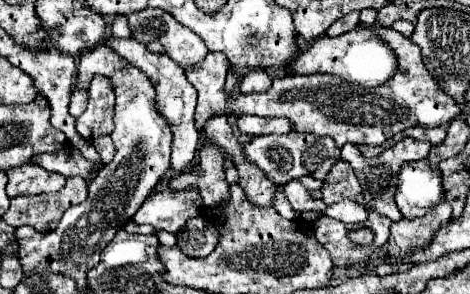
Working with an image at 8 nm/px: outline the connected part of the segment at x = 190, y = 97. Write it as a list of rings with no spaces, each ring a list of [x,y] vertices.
[[[110,38],[106,40],[124,60],[128,60],[132,66],[136,66],[140,72],[148,76],[148,80],[156,88],[156,108],[158,112],[168,120],[170,130],[174,134],[172,138],[172,170],[182,170],[192,164],[192,158],[196,154],[196,144],[198,144],[198,130],[196,130],[196,120],[194,120],[194,108],[196,108],[196,90],[190,86],[184,70],[166,58],[166,54],[152,54],[146,46],[140,42],[134,42],[134,38]]]

